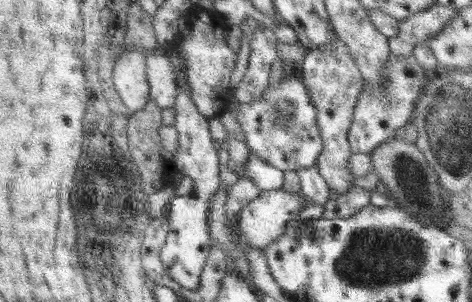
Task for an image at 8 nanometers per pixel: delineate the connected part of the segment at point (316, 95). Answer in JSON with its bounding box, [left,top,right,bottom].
[298,38,364,195]

